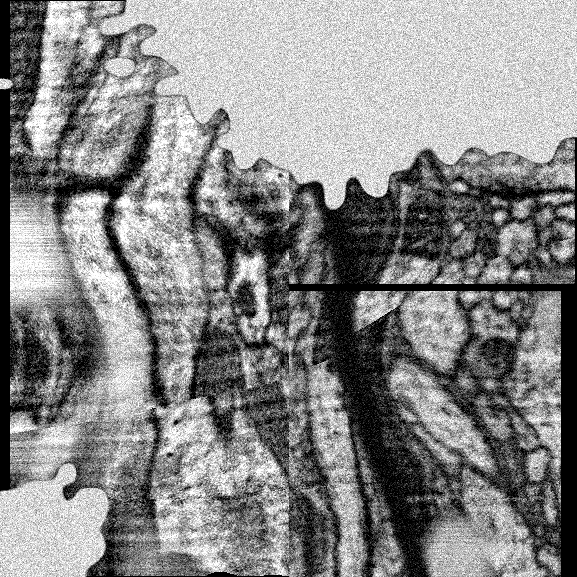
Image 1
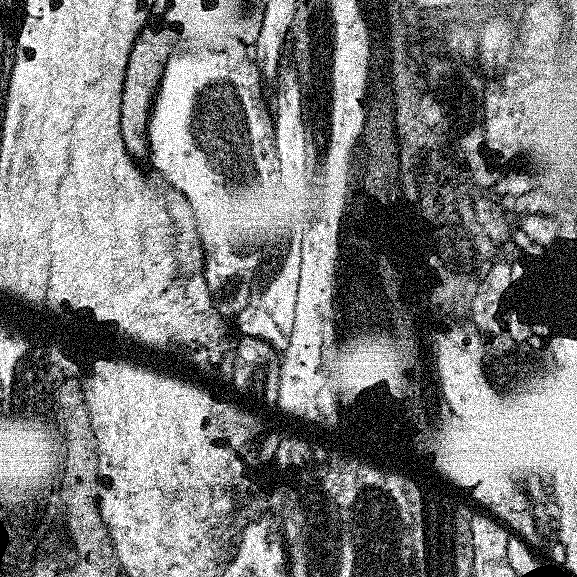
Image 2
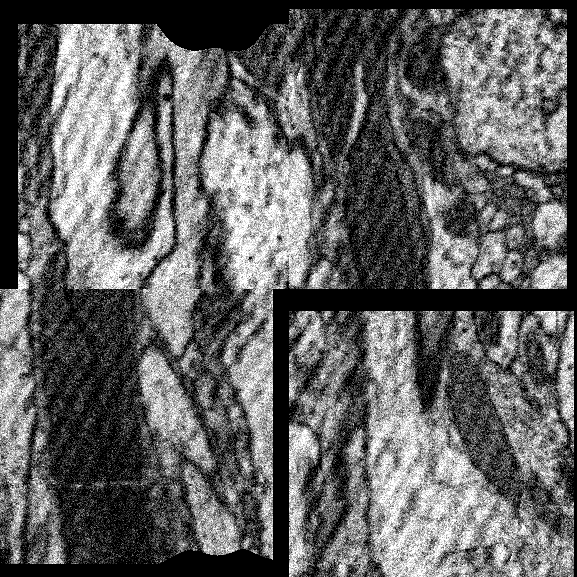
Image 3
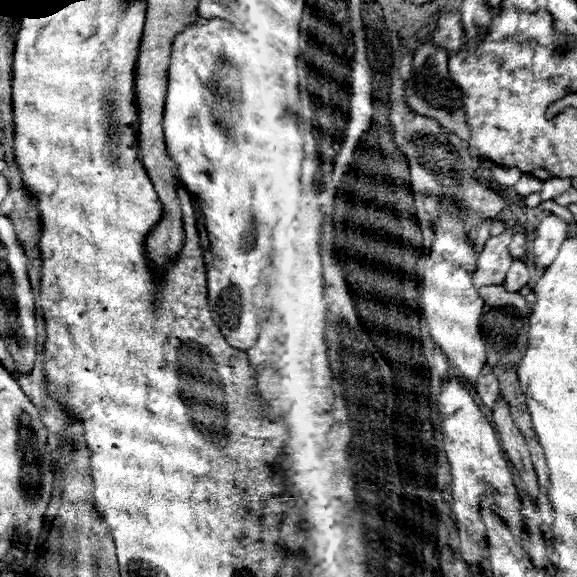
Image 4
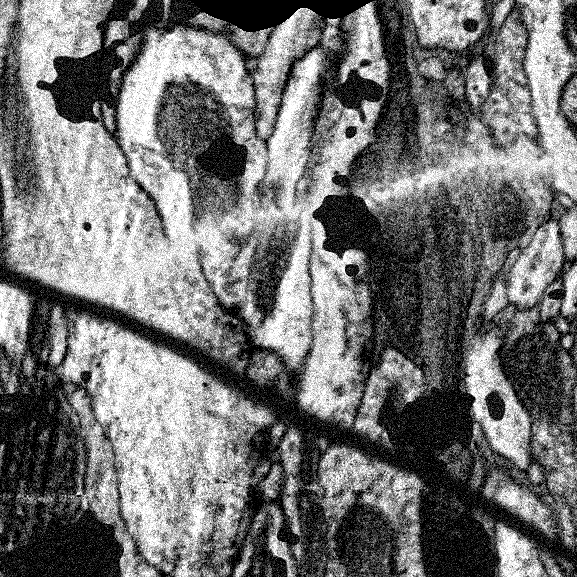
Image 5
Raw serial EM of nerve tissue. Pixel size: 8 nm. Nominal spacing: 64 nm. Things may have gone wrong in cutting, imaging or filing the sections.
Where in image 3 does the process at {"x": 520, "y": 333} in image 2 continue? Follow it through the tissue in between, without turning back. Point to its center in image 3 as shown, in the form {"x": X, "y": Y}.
{"x": 512, "y": 266}

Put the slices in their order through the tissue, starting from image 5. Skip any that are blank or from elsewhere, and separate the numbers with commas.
5, 2, 4, 3, 1

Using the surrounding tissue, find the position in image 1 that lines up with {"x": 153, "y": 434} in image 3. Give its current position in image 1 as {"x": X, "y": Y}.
{"x": 432, "y": 454}

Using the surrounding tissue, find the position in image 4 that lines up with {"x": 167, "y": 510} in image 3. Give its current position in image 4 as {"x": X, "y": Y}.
{"x": 460, "y": 527}

